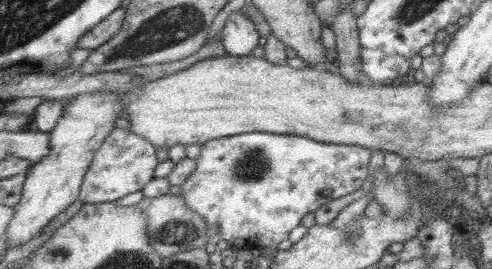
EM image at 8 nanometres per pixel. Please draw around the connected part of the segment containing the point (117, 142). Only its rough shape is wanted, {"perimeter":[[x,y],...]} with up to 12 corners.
{"perimeter":[[116,127],[79,199],[116,202],[157,177],[158,147]]}

